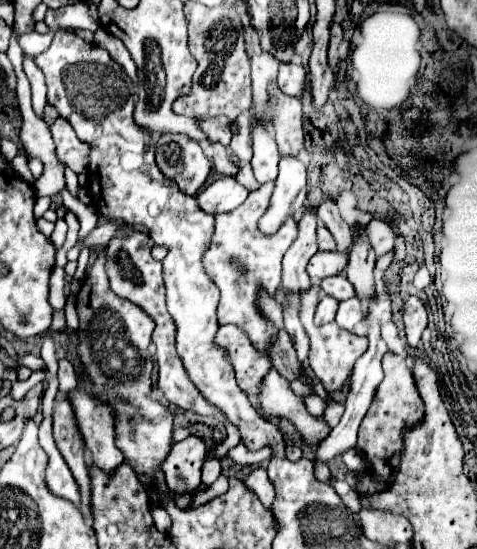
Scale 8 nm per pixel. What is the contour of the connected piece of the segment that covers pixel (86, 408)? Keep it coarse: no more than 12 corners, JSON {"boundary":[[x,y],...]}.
{"boundary":[[81,386],[67,396],[91,462],[113,476],[123,464],[115,448],[111,408]]}

